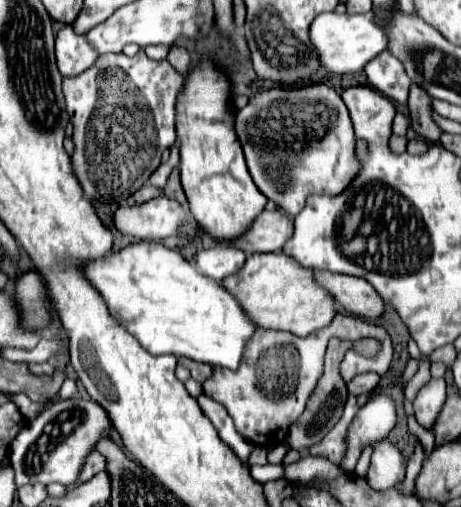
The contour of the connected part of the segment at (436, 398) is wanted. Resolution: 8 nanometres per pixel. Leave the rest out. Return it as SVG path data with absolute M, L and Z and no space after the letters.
M431 379L429 383L425 383L415 399L413 399L413 409L415 409L415 419L419 421L419 425L423 425L425 429L431 429L441 405L445 403L445 381L443 379Z

